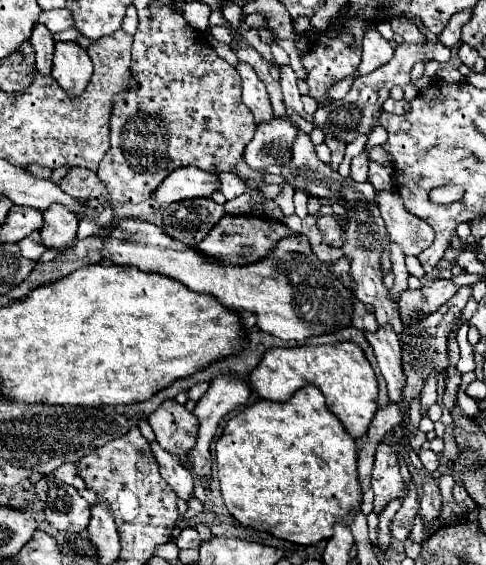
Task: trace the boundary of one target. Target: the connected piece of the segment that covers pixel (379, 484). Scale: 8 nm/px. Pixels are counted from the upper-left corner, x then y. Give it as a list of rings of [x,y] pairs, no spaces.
[[[381,444],[375,454],[375,466],[373,466],[373,480],[371,480],[373,492],[375,492],[375,508],[373,512],[381,512],[391,500],[403,496],[403,478],[399,472],[397,454],[391,444]]]

